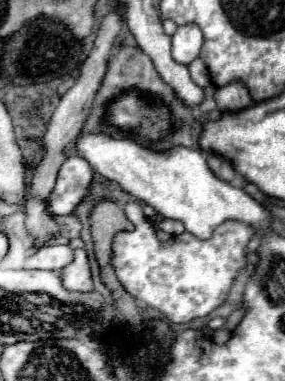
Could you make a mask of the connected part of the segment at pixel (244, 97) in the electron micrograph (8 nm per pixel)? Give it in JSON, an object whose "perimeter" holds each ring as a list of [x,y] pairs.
{"perimeter":[[[232,81],[216,89],[216,103],[220,111],[238,111],[252,105],[248,87],[242,81]]]}

